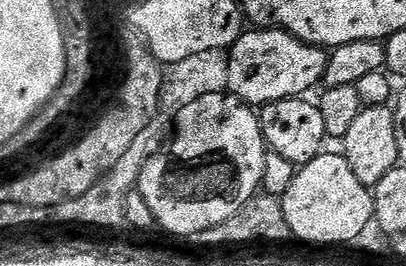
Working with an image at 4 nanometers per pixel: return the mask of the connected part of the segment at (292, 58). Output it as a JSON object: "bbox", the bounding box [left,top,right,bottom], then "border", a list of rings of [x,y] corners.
{"bbox":[227,28,330,107],"border":[[[249,28],[240,34],[228,56],[227,88],[253,107],[263,107],[288,98],[303,98],[324,81],[330,57],[319,45],[307,45],[286,29]]]}

